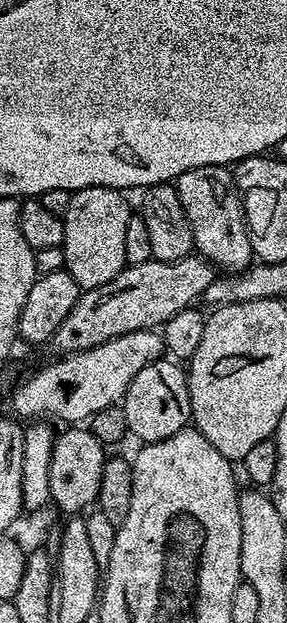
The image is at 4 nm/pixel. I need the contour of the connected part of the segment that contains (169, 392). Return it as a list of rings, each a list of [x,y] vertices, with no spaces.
[[[162,360],[147,364],[127,388],[123,405],[129,434],[138,438],[138,443],[167,440],[175,432],[186,429],[191,422],[191,400],[189,399],[189,379],[186,371],[181,370],[176,361]]]

